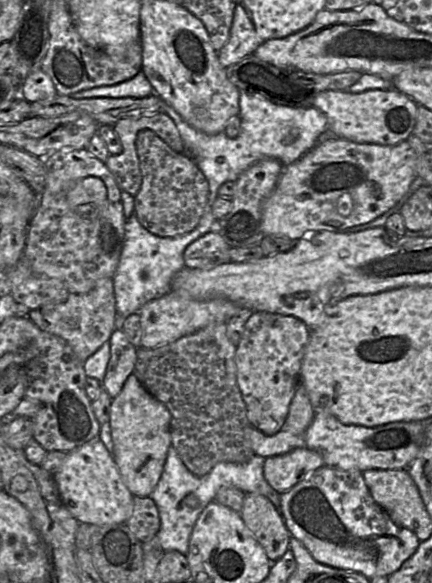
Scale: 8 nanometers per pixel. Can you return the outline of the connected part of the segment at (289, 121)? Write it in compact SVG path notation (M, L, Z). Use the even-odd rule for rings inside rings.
M240 91L240 133L230 138L225 132L209 135L189 125L176 110L162 100L162 112L174 121L185 146L185 153L197 164L209 184L208 203L219 196L218 189L226 181L234 181L254 163L276 159L284 167L300 159L321 141L327 131L327 117L319 109L293 108L273 103L262 95Z

